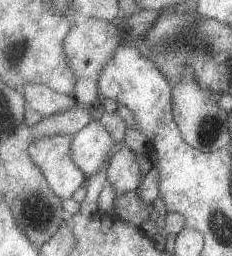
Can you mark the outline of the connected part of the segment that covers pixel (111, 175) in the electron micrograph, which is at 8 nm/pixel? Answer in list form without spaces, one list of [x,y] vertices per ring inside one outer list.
[[[129,147],[119,148],[113,155],[107,168],[107,181],[116,191],[114,202],[121,194],[127,194],[141,184],[139,166],[136,162],[137,153]]]

